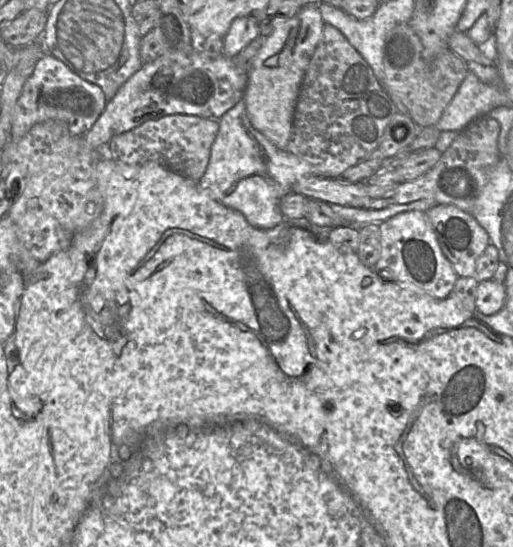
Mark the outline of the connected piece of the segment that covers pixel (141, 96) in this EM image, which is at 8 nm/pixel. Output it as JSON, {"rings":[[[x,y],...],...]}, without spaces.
{"rings":[[[193,50],[185,59],[171,59],[160,55],[154,61],[143,64],[106,103],[105,109],[92,128],[83,136],[92,148],[106,144],[114,136],[129,131],[148,120],[166,115],[186,114],[219,120],[229,109],[243,99],[248,72],[237,67],[232,57],[221,54],[210,57],[206,51]]]}

